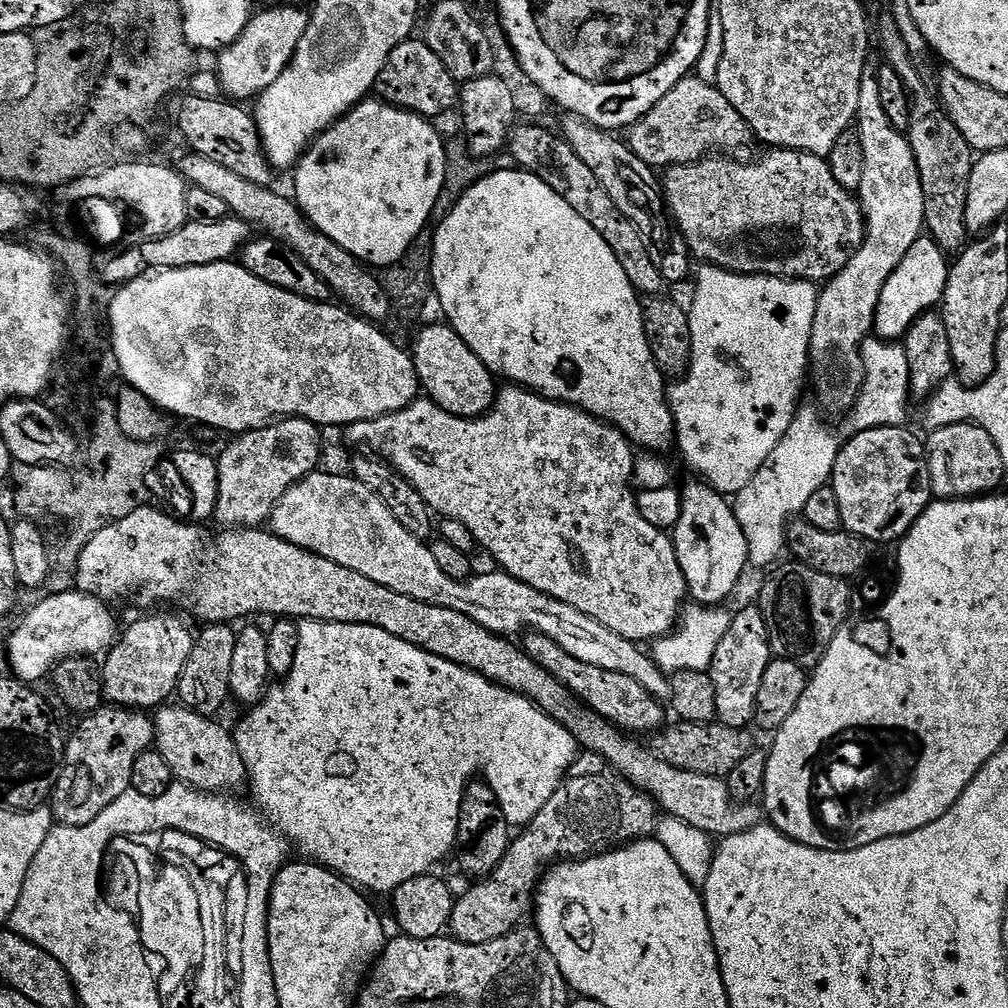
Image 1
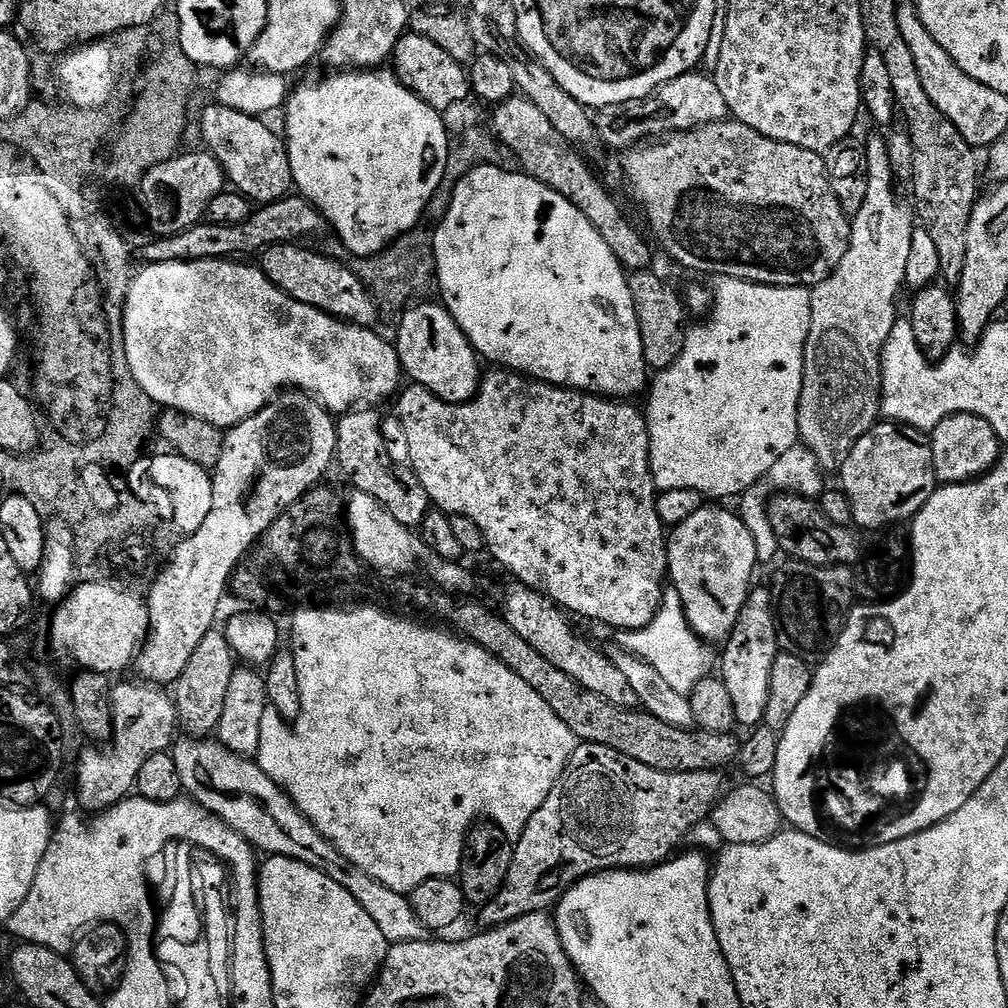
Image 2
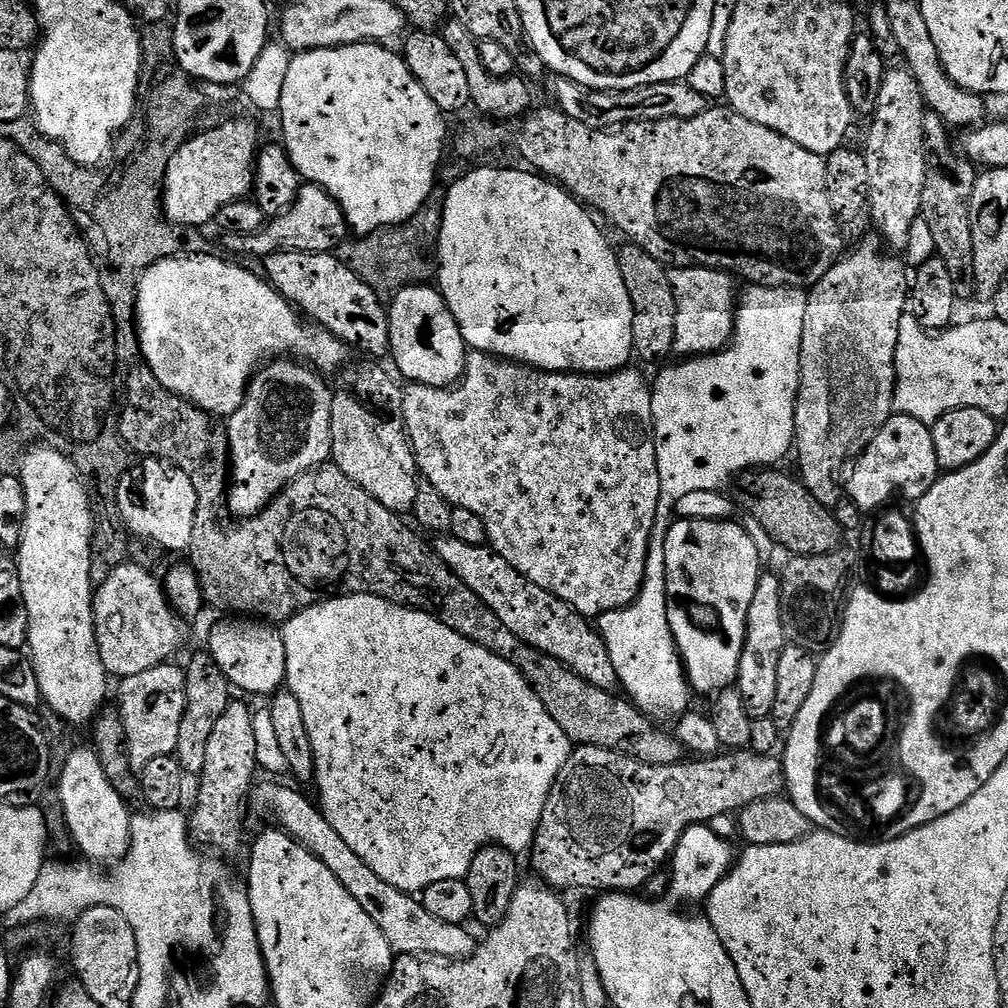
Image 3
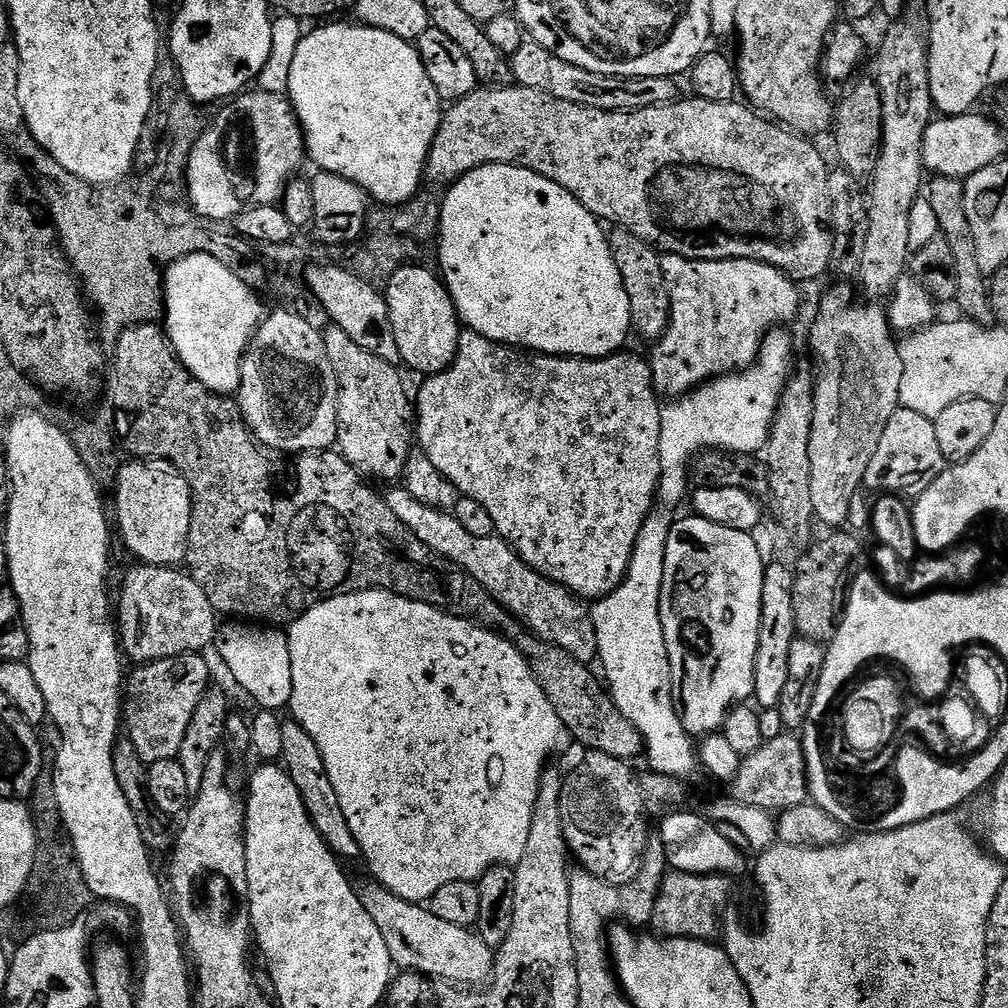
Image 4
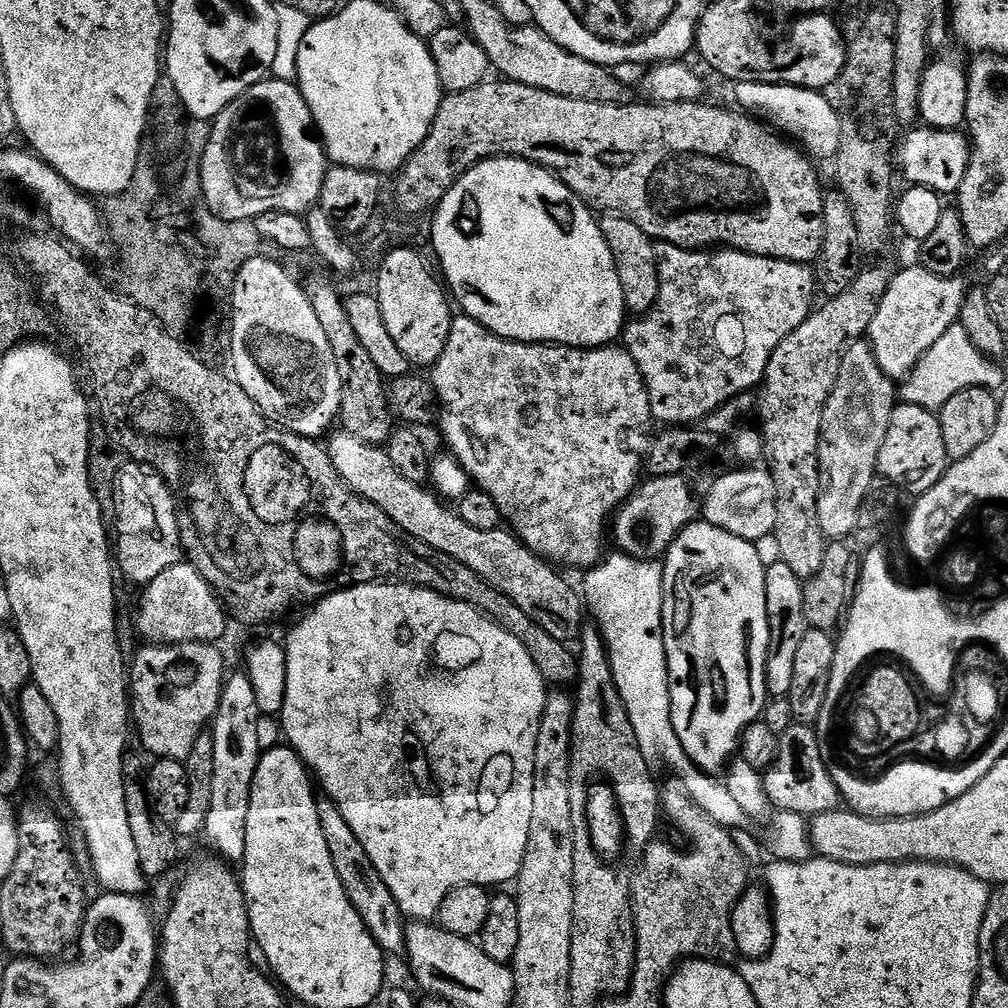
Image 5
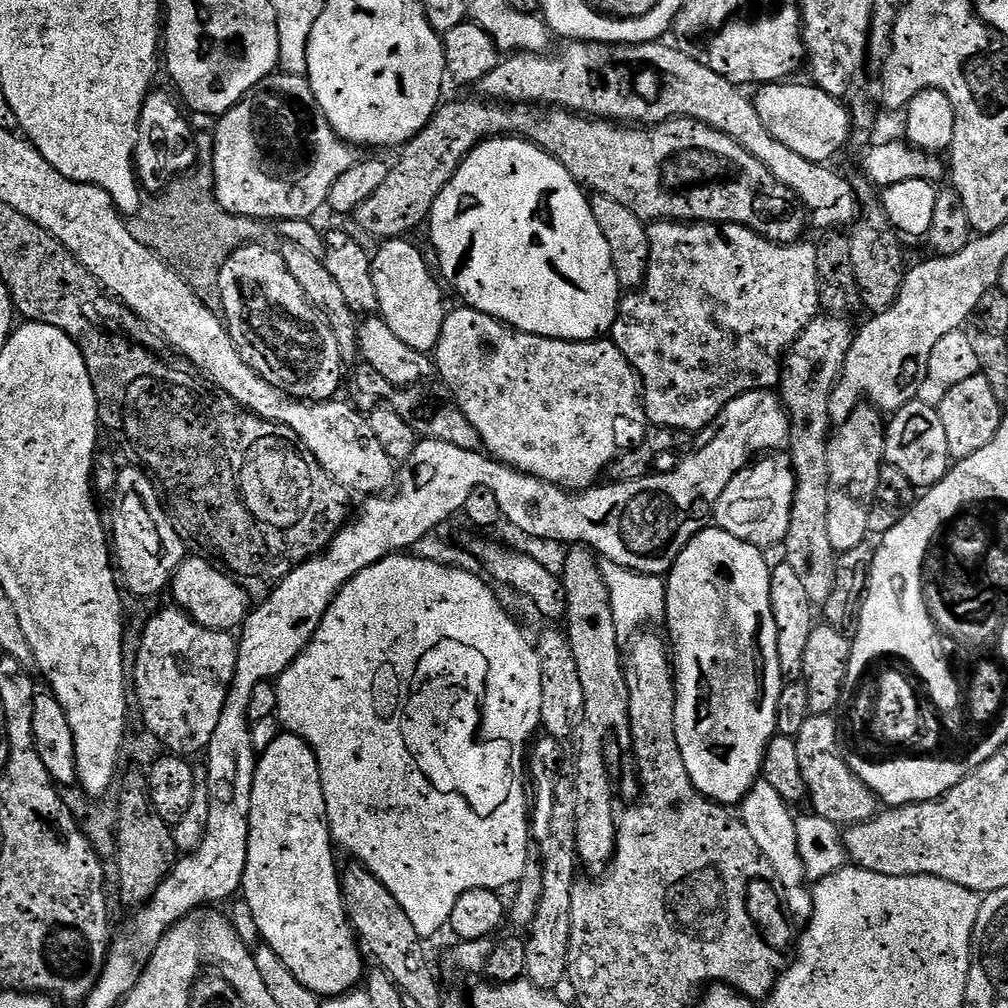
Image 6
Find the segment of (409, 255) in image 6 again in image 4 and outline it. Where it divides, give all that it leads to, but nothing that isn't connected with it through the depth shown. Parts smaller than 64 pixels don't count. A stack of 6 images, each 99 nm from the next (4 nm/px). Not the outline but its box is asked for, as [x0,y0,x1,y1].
[386,264,462,377]

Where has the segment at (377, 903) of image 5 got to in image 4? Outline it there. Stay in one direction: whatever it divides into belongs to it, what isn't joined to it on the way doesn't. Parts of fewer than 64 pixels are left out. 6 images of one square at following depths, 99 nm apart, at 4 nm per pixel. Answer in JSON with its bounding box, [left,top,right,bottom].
[280,720,360,860]

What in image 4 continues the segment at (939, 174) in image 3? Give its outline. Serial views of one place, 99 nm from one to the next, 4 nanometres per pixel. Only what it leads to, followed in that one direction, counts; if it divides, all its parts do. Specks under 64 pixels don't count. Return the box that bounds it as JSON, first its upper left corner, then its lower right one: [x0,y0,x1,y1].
[926,176,993,326]

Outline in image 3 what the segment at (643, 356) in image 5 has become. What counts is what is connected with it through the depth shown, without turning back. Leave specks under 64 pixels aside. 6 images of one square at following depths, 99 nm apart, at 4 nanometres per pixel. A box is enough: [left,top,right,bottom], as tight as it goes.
[668,266,738,358]

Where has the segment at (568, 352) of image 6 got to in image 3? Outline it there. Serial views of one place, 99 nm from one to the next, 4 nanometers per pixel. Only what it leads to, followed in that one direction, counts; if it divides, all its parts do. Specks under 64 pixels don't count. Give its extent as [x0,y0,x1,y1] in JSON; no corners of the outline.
[402,351,660,618]

